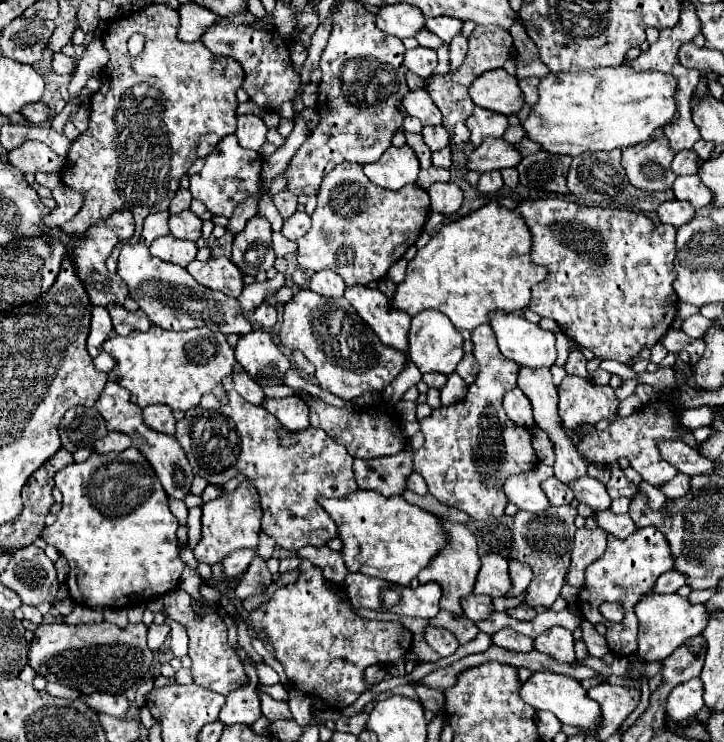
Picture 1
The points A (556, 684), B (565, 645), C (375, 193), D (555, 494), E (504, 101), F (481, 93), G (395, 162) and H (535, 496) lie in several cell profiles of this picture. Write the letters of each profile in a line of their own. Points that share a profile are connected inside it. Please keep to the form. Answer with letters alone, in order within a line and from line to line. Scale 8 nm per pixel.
A
B
C
D
E F
G
H

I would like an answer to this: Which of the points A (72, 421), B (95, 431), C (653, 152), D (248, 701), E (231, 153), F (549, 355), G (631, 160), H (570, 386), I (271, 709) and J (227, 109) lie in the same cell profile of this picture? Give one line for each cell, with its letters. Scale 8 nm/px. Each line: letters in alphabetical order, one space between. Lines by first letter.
A B
C G
D
E
F
H
I
J

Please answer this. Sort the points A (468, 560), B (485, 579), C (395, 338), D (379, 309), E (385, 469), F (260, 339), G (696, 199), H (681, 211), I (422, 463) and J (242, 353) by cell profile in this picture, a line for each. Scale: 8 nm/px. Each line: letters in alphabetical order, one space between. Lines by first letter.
A
B
C D
E
F J
G
H
I

